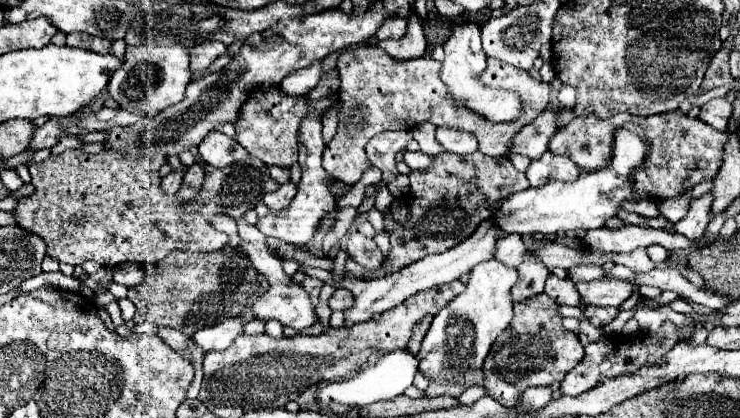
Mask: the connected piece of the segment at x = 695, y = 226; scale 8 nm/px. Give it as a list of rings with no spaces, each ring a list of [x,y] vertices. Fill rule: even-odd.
[[[708,191],[696,199],[692,199],[692,205],[690,205],[690,211],[688,215],[678,221],[674,225],[674,229],[682,235],[686,235],[688,239],[700,239],[706,231],[706,225],[710,223],[710,217],[712,217],[712,201],[714,201],[714,193]]]

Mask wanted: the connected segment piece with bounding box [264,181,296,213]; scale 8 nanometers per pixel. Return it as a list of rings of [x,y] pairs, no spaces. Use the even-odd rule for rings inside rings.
[[[292,181],[284,183],[282,187],[278,187],[276,191],[272,193],[266,193],[264,195],[264,203],[270,207],[270,211],[280,211],[280,209],[286,209],[290,205],[290,201],[294,199],[296,195],[296,185]]]

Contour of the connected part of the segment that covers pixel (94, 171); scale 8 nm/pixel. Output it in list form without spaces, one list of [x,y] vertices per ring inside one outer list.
[[[66,149],[60,155],[50,155],[46,161],[30,165],[36,193],[20,199],[14,209],[18,225],[42,235],[48,243],[48,255],[70,265],[92,259],[104,267],[120,263],[150,267],[174,249],[192,253],[222,249],[228,243],[226,233],[216,231],[198,213],[194,213],[194,221],[184,221],[186,203],[178,195],[164,193],[158,177],[164,161],[166,157],[158,153],[126,155],[124,151],[92,155]]]

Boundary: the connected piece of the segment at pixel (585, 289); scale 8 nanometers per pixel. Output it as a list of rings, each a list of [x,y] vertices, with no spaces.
[[[600,277],[596,281],[580,281],[576,283],[582,301],[586,305],[598,305],[598,307],[620,307],[634,291],[638,291],[638,285],[616,279],[616,277]]]

